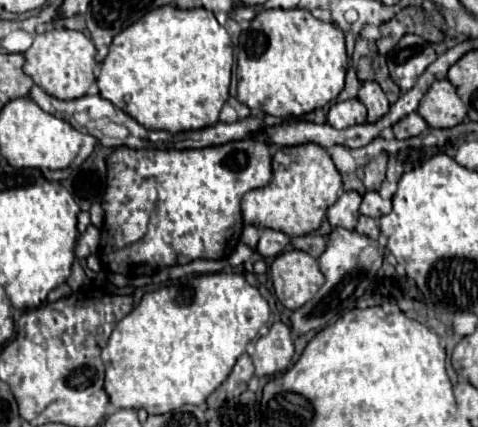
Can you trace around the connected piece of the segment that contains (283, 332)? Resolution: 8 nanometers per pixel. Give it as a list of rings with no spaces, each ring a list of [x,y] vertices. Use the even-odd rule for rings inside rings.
[[[283,321],[271,325],[265,337],[255,341],[255,353],[251,355],[257,377],[271,377],[283,373],[293,357],[291,331]]]

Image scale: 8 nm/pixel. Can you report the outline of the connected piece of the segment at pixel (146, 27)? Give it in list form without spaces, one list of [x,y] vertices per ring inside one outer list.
[[[163,5],[149,11],[139,21],[123,29],[111,43],[109,53],[101,65],[97,85],[103,99],[109,99],[115,107],[123,109],[135,121],[147,129],[163,129],[171,133],[195,131],[219,121],[219,111],[229,98],[231,67],[234,57],[231,39],[225,27],[221,27],[215,15],[207,9],[179,9],[175,5]]]

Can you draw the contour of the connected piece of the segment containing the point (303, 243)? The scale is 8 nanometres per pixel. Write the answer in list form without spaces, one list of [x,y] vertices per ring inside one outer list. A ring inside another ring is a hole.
[[[301,235],[301,237],[295,237],[291,245],[313,257],[319,257],[325,251],[325,239],[321,235]]]

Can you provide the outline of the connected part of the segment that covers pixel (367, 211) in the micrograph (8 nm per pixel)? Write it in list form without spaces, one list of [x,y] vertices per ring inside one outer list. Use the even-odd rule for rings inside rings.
[[[367,191],[363,195],[363,203],[361,203],[361,209],[359,211],[363,215],[367,215],[367,217],[379,219],[381,215],[385,215],[385,213],[391,211],[391,203],[389,201],[383,201],[377,191]]]

